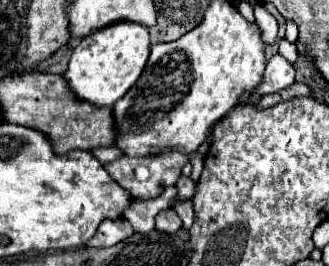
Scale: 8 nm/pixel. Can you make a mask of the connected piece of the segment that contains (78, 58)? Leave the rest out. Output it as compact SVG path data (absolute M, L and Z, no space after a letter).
M128 22L110 24L108 28L100 28L88 34L74 48L64 80L68 82L68 88L74 94L74 98L90 102L96 108L112 106L128 92L128 88L132 88L132 84L136 84L148 60L148 52L150 52L148 28L144 28L142 24Z

